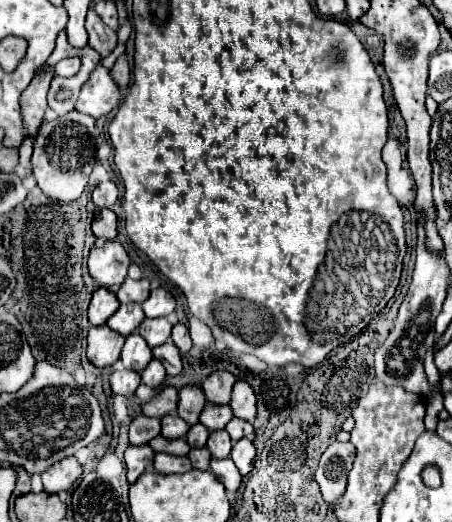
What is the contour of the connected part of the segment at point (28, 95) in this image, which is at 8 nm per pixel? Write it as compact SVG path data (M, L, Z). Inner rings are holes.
M52 69L44 71L40 77L34 77L32 83L20 95L22 125L26 127L26 139L22 141L22 147L18 149L18 153L20 153L20 165L24 165L24 167L26 167L26 163L30 163L34 135L36 135L36 131L38 131L42 119L44 119L44 113L48 109L46 93L48 93L52 77L54 77Z

